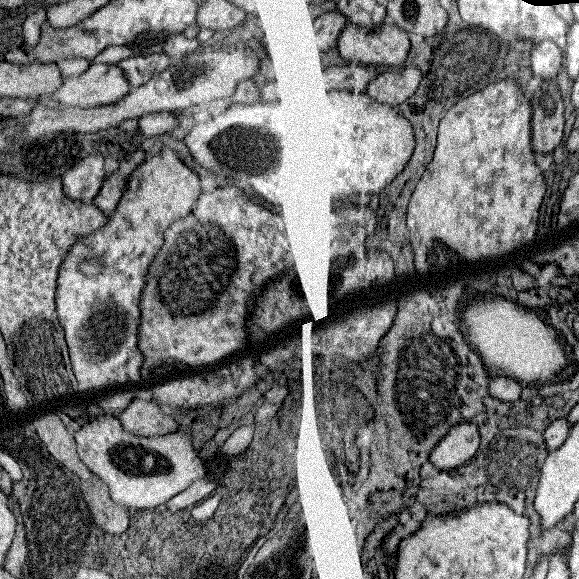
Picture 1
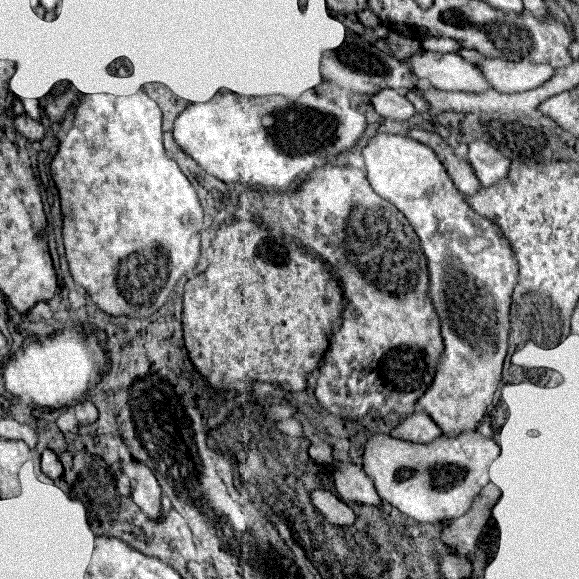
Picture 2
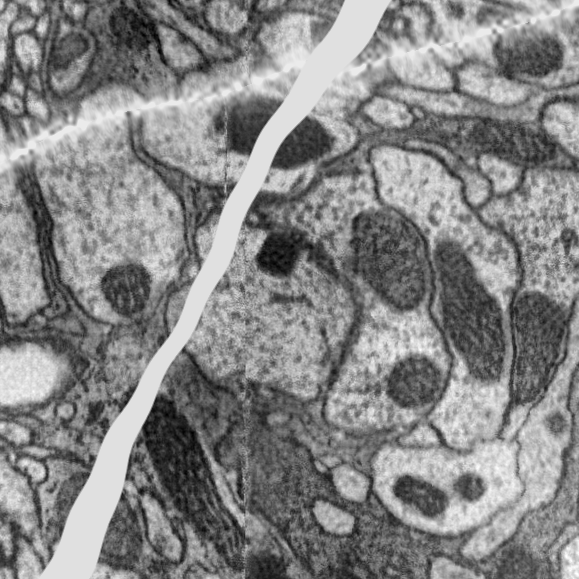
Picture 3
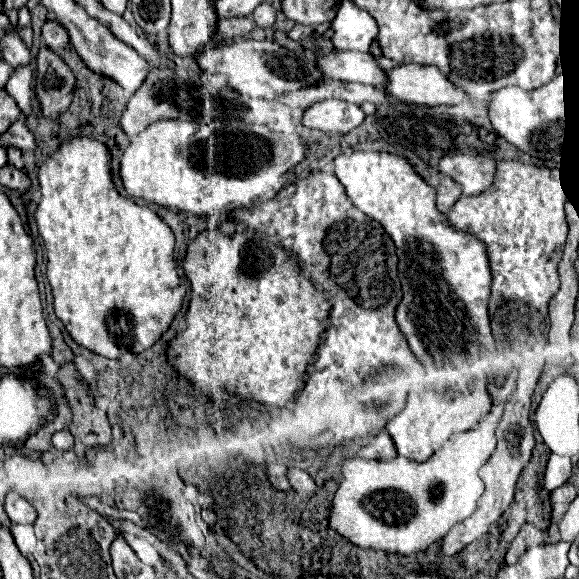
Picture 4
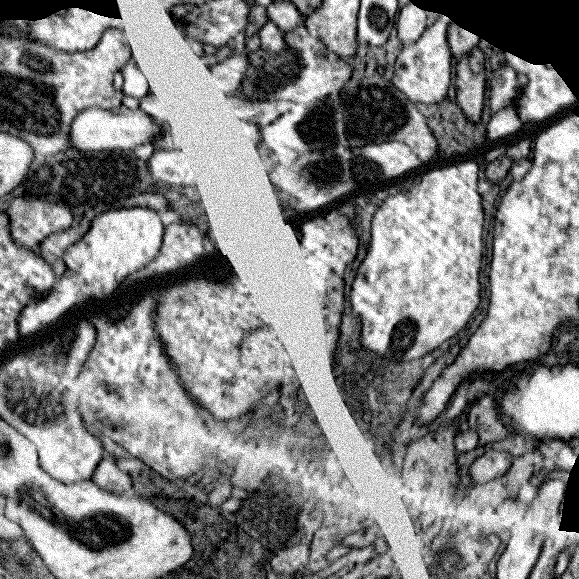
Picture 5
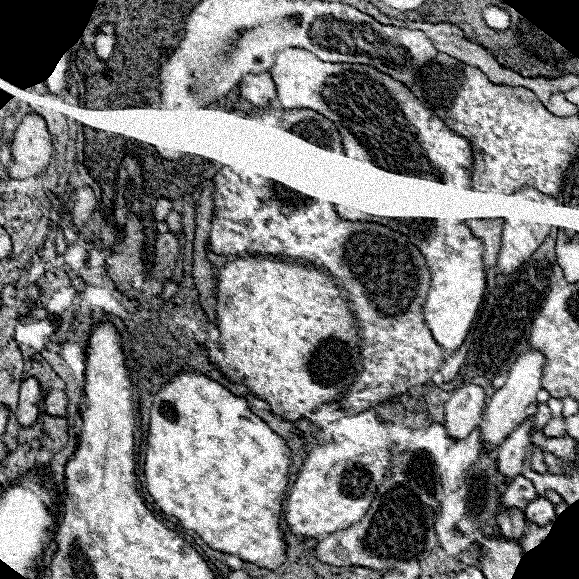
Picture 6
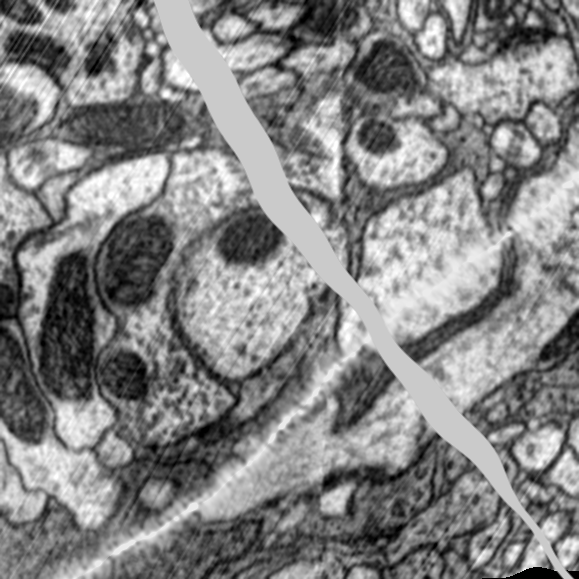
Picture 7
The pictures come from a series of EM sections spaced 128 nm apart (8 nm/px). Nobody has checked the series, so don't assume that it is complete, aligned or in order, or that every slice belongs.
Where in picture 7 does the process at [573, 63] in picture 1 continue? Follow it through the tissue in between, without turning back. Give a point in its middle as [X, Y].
[544, 124]

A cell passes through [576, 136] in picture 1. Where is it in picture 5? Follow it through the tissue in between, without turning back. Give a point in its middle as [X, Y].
[499, 169]

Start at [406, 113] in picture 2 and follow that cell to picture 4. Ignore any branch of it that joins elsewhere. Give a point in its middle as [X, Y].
[337, 116]

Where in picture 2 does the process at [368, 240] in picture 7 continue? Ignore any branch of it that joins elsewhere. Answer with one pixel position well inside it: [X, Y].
[120, 194]

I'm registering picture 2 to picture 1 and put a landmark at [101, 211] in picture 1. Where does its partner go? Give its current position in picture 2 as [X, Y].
[465, 196]

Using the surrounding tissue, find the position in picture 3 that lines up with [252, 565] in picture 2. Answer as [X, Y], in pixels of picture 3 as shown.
[252, 574]

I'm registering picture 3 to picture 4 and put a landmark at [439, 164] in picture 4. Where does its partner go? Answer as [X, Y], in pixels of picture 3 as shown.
[479, 161]

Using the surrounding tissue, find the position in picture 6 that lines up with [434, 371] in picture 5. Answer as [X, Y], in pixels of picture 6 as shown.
[127, 429]

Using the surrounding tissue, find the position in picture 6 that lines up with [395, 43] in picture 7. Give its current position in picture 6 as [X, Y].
[410, 555]

